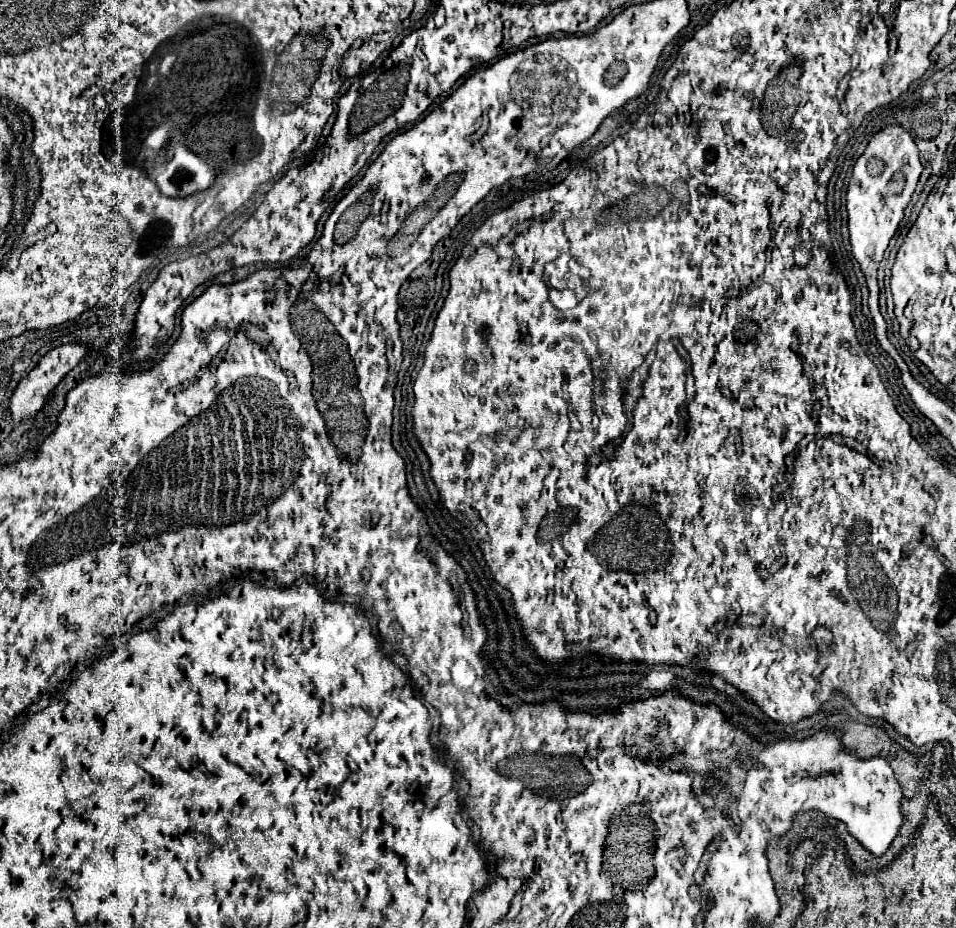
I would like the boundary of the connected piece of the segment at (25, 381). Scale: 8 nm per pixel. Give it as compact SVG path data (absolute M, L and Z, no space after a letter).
M61 345L61 347L51 349L51 351L37 363L37 367L19 381L15 393L11 395L9 411L11 411L13 419L15 419L15 421L21 421L21 419L25 419L25 417L35 417L35 415L39 413L39 409L43 407L45 397L59 385L59 381L61 381L85 355L87 355L87 347L83 347L83 345Z

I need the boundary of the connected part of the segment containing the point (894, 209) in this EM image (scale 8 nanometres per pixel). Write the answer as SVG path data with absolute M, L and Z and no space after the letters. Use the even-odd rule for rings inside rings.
M889 125L881 129L867 145L865 153L857 159L847 191L847 213L849 213L849 241L853 257L859 261L861 271L869 287L869 309L875 323L885 323L879 313L879 287L877 287L877 269L883 259L883 253L895 235L899 223L903 221L905 207L909 205L917 181L921 177L919 151L909 133L899 125Z

